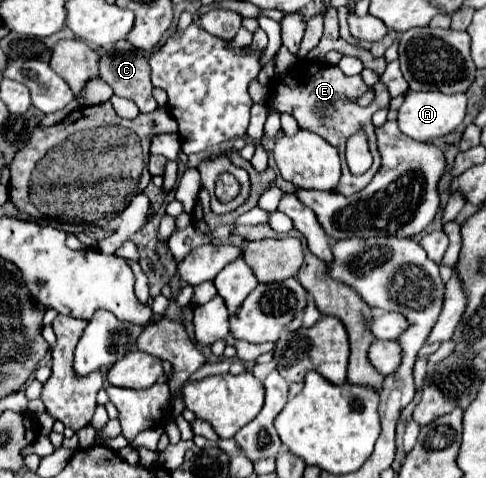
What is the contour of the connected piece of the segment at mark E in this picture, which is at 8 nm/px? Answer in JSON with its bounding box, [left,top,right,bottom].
[269,60,391,196]

